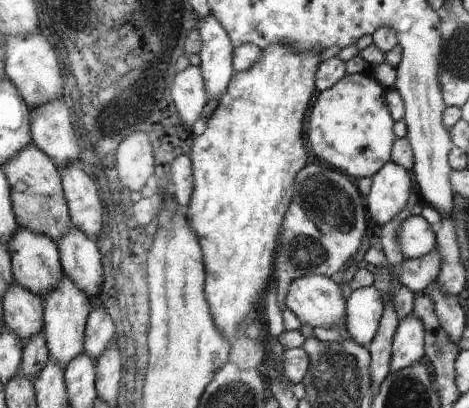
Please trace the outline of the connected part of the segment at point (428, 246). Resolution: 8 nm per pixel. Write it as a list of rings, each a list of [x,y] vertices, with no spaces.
[[[409,216],[397,230],[397,241],[405,260],[419,259],[436,248],[435,231],[422,216]]]

